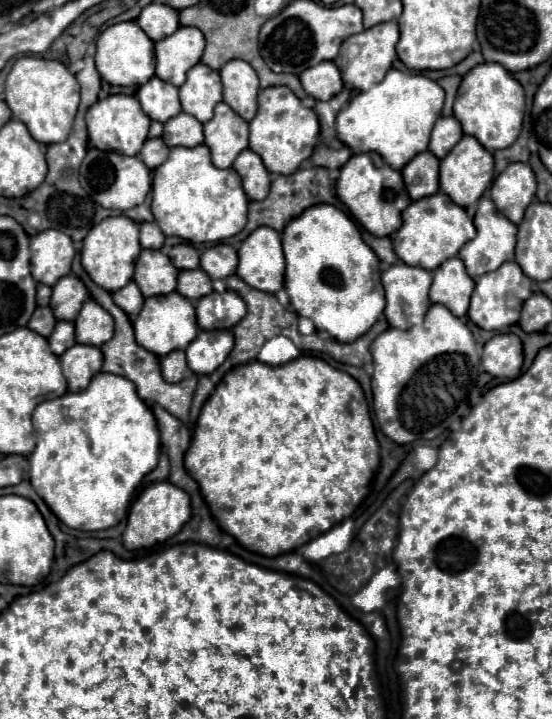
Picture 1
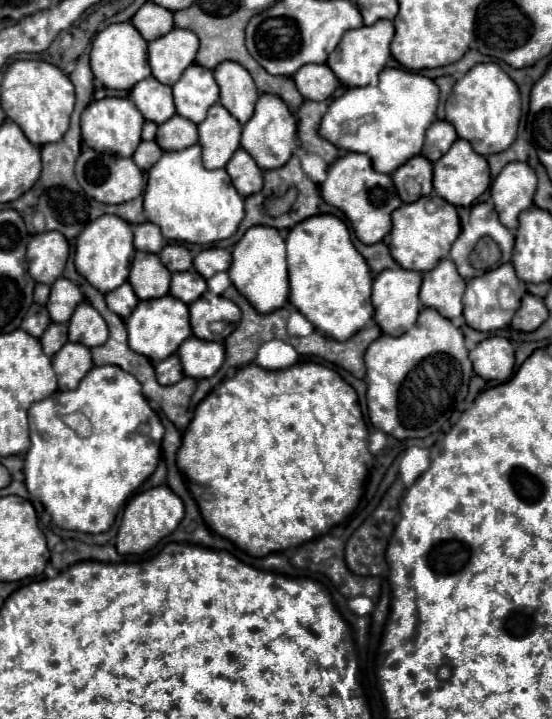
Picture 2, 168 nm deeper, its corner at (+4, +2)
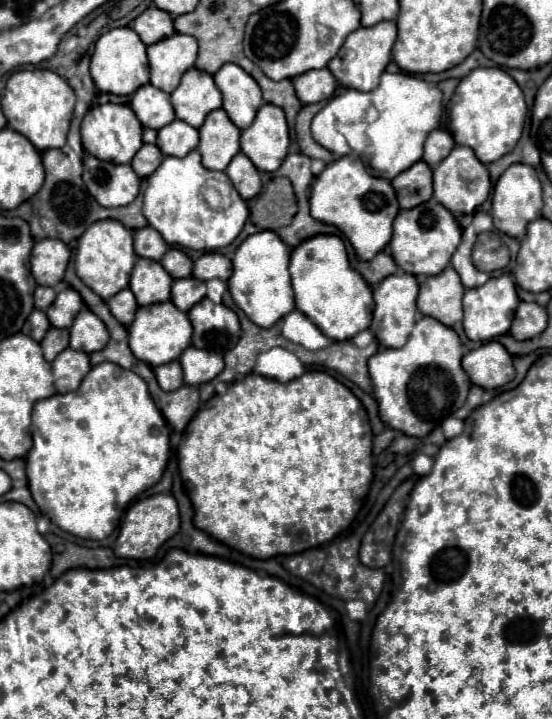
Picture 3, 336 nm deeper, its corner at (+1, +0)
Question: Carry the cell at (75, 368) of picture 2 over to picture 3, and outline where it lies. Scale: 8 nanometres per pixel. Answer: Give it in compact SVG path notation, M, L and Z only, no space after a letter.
M66 348L58 358L52 362L54 384L58 392L72 392L78 390L82 378L90 372L90 356L80 350Z

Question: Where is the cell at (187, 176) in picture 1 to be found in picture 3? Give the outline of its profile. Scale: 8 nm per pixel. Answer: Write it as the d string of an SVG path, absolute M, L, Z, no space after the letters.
M192 150L184 158L166 156L162 164L148 176L148 188L144 192L142 212L148 224L162 234L162 238L172 246L192 248L192 250L216 250L234 242L234 238L242 232L244 222L248 218L246 200L232 190L232 202L228 208L220 210L222 196L216 190L206 186L206 180L228 180L224 172L206 170L200 162L200 152Z

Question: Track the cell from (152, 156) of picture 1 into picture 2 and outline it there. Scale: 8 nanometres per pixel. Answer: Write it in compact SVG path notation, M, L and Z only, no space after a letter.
M141 142L133 154L133 160L135 164L141 168L141 170L149 170L157 160L159 156L163 154L163 150L155 144L155 142Z

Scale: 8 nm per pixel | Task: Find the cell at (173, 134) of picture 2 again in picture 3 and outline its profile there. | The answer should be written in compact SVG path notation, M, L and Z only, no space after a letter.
M174 120L168 126L158 130L158 142L156 146L166 156L186 156L190 150L194 150L200 142L200 134L196 128L182 120Z

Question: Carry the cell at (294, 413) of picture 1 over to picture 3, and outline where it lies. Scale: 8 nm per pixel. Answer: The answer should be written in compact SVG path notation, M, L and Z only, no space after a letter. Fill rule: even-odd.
M308 370L290 382L280 382L246 374L246 378L228 384L224 394L212 396L186 426L180 440L178 466L194 506L194 524L226 546L258 560L298 554L330 542L350 526L360 510L360 500L368 494L372 438L362 402L334 376ZM300 534L306 538L302 540Z

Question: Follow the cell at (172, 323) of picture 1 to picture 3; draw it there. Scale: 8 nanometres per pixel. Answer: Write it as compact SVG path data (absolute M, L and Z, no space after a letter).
M162 302L138 308L136 320L128 326L128 334L130 334L130 350L134 352L134 356L156 368L182 356L182 352L190 346L192 340L192 324L186 312L180 312L172 302Z

